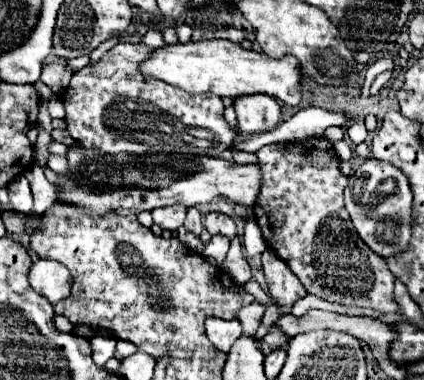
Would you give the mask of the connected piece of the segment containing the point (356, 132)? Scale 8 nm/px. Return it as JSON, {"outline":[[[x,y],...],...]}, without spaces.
{"outline":[[[360,121],[349,127],[347,129],[347,134],[351,141],[354,141],[354,143],[358,145],[358,143],[365,141],[368,130],[366,129],[364,122]]]}

